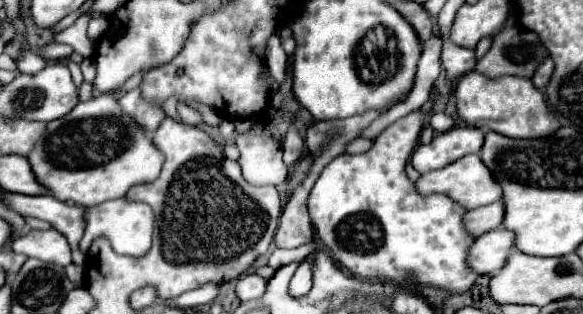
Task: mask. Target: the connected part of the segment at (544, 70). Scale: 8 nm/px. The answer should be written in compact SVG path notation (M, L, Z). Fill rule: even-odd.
M546 58L546 60L538 66L536 74L532 76L534 86L536 86L536 88L546 88L548 82L550 82L550 78L552 78L552 72L554 72L554 62L552 62L550 58Z

